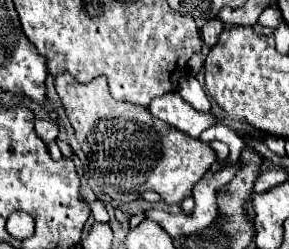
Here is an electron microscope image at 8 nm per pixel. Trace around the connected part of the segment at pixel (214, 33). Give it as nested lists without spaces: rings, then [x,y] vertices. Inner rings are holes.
[[[211,19],[211,21],[207,21],[207,23],[203,25],[201,37],[203,37],[203,41],[205,41],[209,47],[213,47],[213,45],[217,43],[217,37],[221,35],[221,31],[223,31],[223,23],[221,23],[219,19]]]

